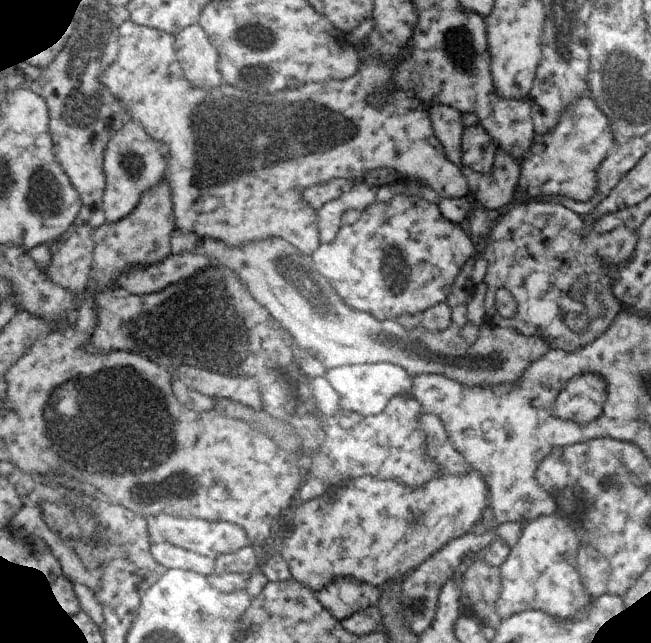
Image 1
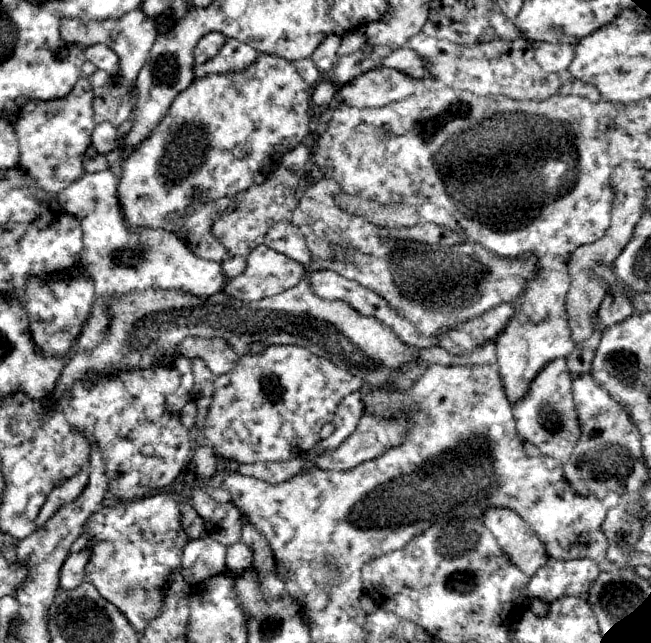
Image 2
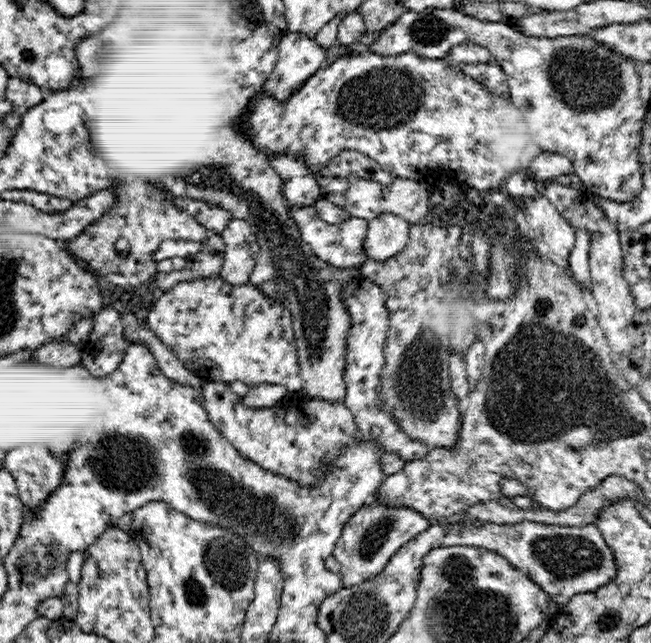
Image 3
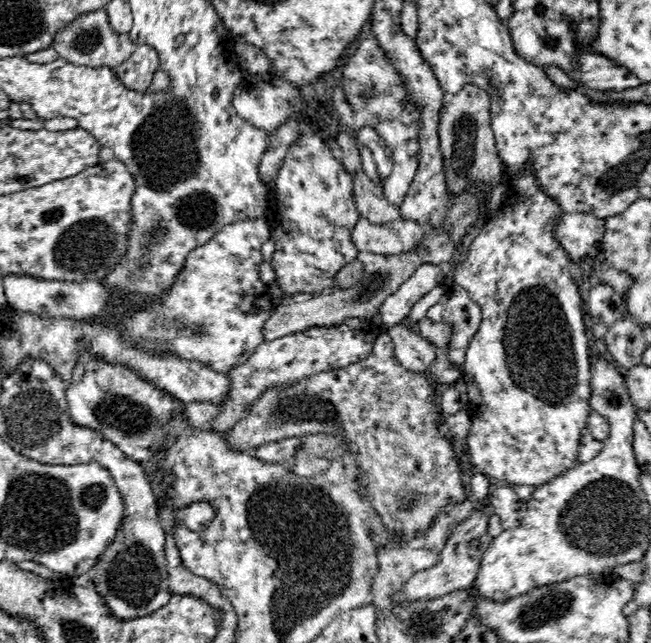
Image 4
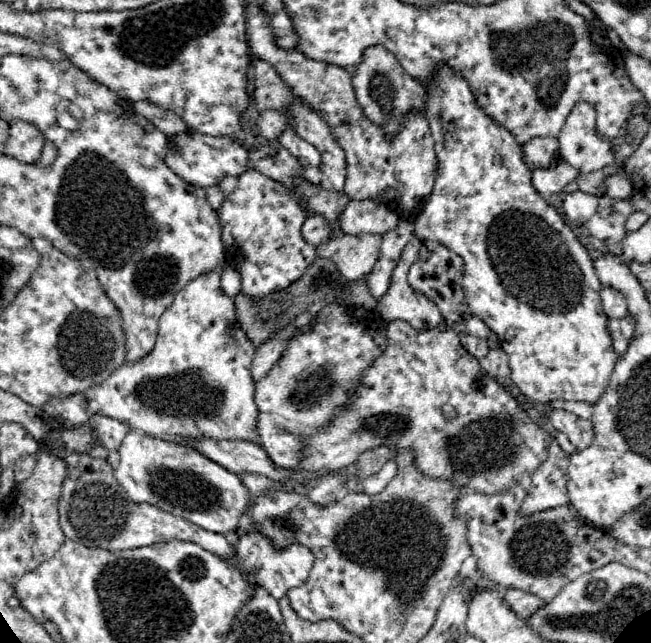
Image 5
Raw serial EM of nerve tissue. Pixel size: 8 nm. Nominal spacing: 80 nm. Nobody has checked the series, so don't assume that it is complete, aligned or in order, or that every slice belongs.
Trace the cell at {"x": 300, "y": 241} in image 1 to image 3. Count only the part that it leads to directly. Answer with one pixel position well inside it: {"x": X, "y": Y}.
{"x": 141, "y": 436}

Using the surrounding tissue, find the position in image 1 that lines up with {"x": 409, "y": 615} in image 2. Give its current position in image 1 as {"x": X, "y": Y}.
{"x": 320, "y": 16}

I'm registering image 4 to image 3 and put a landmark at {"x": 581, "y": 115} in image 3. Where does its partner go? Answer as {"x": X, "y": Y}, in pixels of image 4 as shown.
{"x": 566, "y": 519}

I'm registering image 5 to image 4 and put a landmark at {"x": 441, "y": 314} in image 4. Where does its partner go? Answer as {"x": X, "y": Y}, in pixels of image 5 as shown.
{"x": 427, "y": 272}

